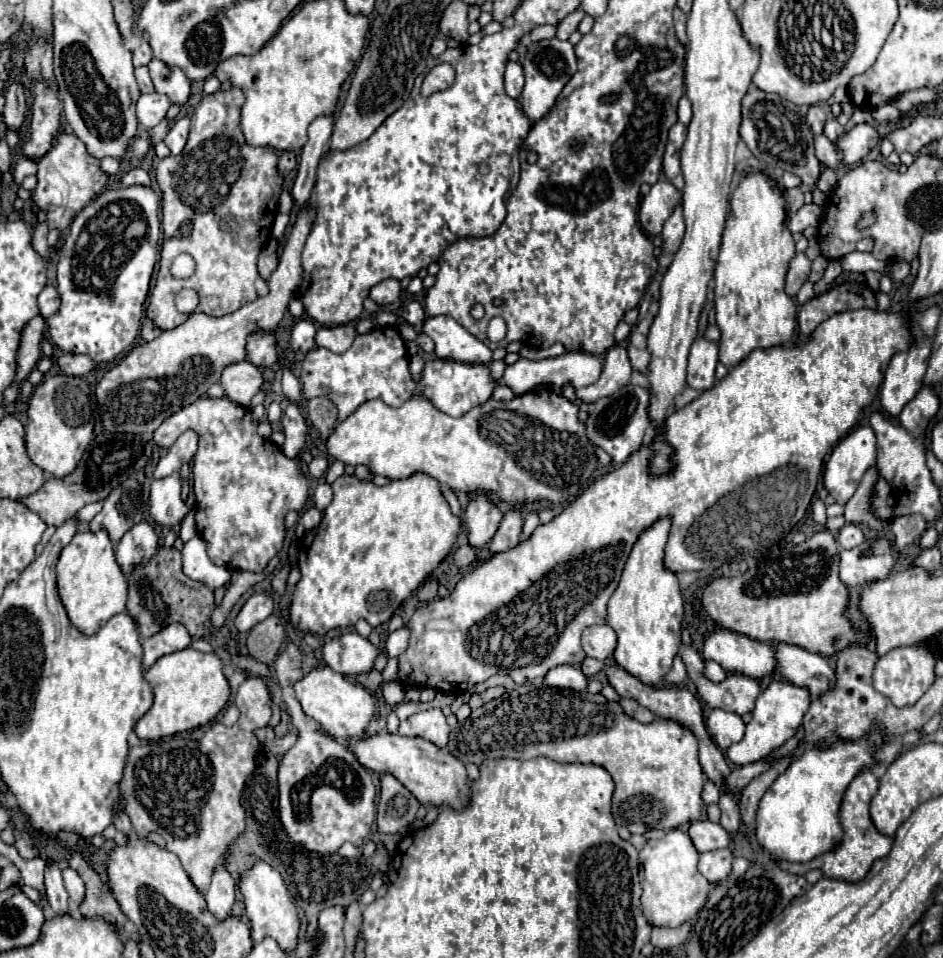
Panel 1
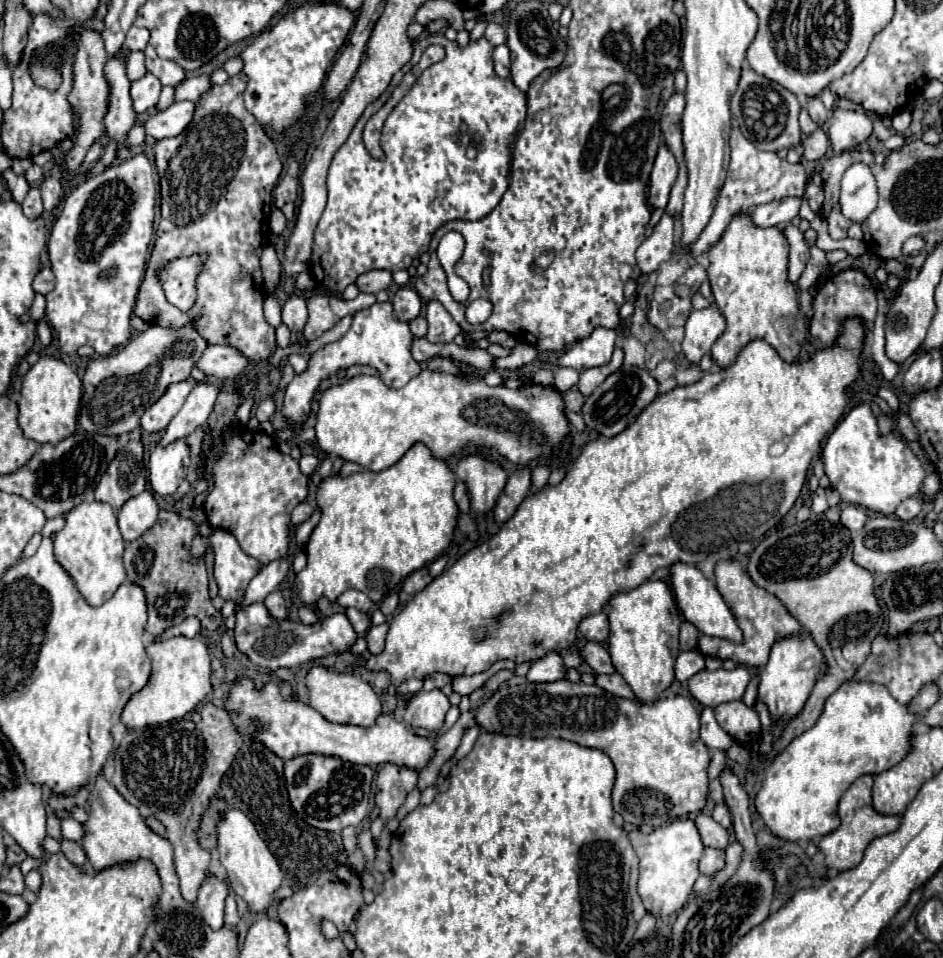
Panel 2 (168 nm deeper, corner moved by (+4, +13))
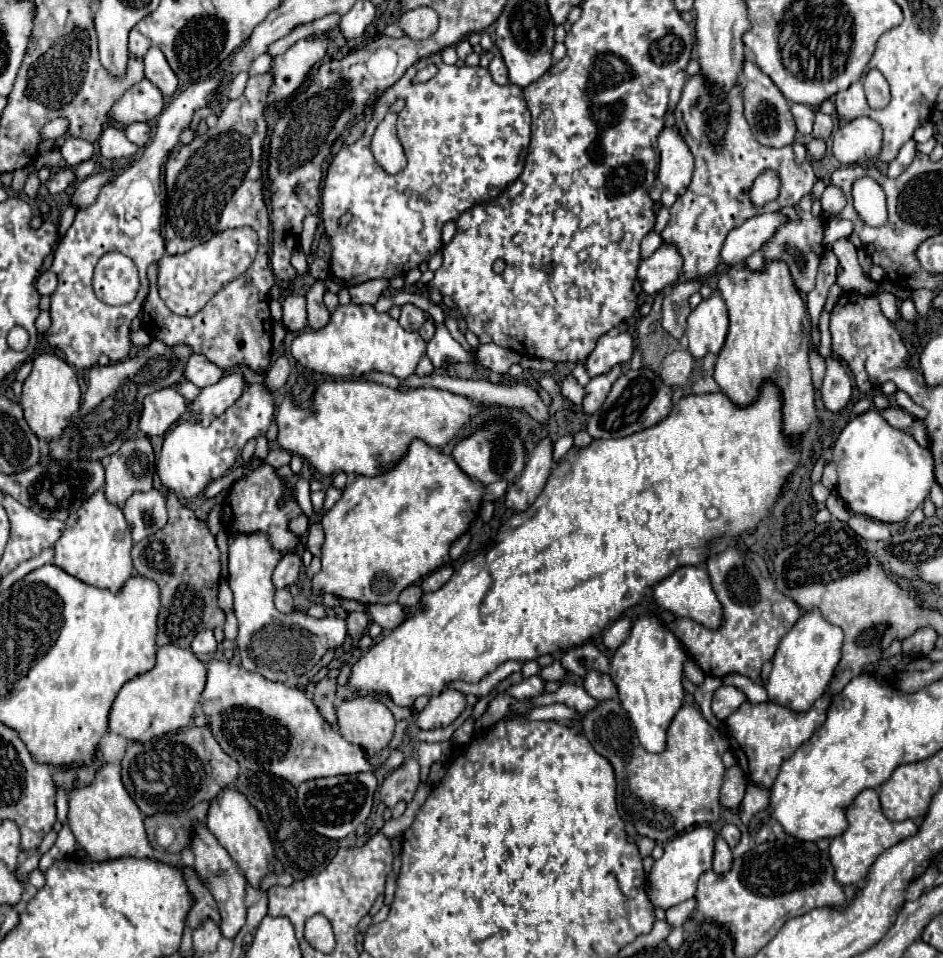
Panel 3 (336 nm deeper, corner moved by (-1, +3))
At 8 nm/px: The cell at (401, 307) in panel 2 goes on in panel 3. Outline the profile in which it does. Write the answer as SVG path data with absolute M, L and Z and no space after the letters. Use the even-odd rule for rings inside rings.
M405 304L405 306L401 306L399 322L405 330L419 330L421 324L425 322L425 312L413 304Z

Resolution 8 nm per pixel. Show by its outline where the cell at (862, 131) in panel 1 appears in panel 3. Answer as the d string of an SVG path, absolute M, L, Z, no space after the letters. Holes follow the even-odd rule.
M855 118L833 134L833 156L841 164L861 164L881 152L881 126L871 118Z

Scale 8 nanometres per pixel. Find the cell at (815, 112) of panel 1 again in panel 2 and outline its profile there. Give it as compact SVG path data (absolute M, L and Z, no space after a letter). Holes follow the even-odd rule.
M814 96L814 98L808 98L808 102L806 102L806 110L808 110L808 114L810 114L810 118L816 122L816 124L824 124L824 120L826 120L826 108L824 108L824 104L822 104L822 100L818 98L818 96Z

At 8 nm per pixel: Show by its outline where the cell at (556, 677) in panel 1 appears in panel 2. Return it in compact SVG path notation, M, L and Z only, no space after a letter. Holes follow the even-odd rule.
M548 652L540 662L534 662L530 666L530 672L526 676L530 682L554 682L566 678L566 666L558 652Z

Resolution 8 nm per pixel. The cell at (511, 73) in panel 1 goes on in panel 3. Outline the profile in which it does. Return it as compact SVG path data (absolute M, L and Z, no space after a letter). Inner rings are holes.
M493 52L493 60L491 60L491 64L489 64L489 72L491 72L491 78L493 78L497 84L507 84L507 82L509 82L507 68L505 68L505 62L501 60L501 54L499 54L499 52Z

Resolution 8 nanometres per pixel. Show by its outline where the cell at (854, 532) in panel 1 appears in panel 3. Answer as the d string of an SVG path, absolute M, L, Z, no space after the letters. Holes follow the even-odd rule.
M855 514L849 518L847 522L861 538L865 540L887 540L891 536L887 524L879 522L879 520L873 520L869 516L861 516L861 514Z

